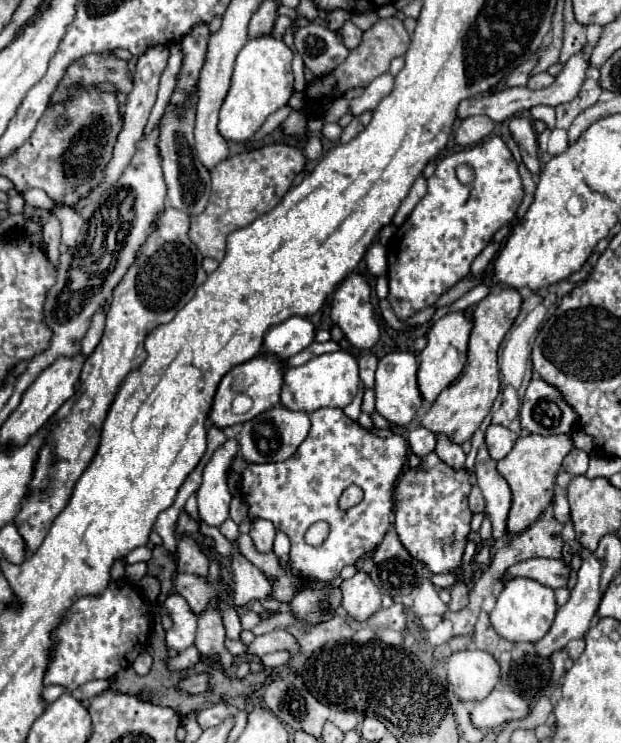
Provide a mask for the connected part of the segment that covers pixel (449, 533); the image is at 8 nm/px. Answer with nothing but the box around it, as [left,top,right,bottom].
[395,452,471,574]

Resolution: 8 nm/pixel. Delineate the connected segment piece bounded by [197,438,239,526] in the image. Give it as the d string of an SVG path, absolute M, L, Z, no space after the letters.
M229 438L227 444L223 444L223 448L215 450L211 460L203 468L203 482L197 490L197 502L201 520L209 526L219 526L223 520L229 518L231 494L227 488L227 474L237 452L237 440Z

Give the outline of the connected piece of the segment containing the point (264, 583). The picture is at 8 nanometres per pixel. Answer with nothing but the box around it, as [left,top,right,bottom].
[231,540,279,610]

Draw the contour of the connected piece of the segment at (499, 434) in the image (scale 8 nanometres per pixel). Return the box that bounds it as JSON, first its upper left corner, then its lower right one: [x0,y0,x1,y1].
[485,424,513,460]

